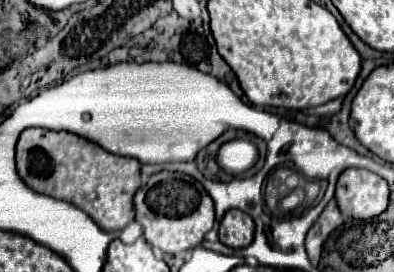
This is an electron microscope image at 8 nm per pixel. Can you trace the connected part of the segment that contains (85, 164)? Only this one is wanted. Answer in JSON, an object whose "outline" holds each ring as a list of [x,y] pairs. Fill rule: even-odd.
{"outline":[[[25,129],[17,141],[17,173],[35,193],[73,203],[105,231],[121,231],[135,219],[133,197],[141,187],[141,163],[105,151],[69,131]]]}

